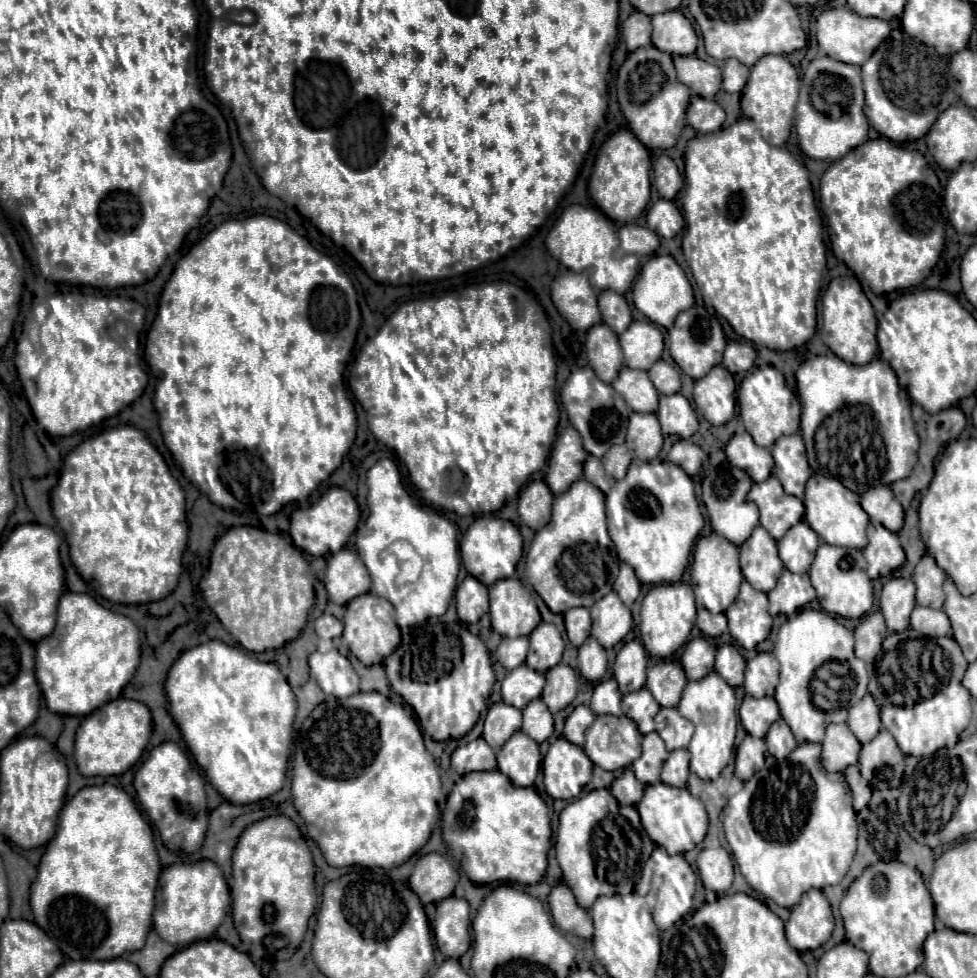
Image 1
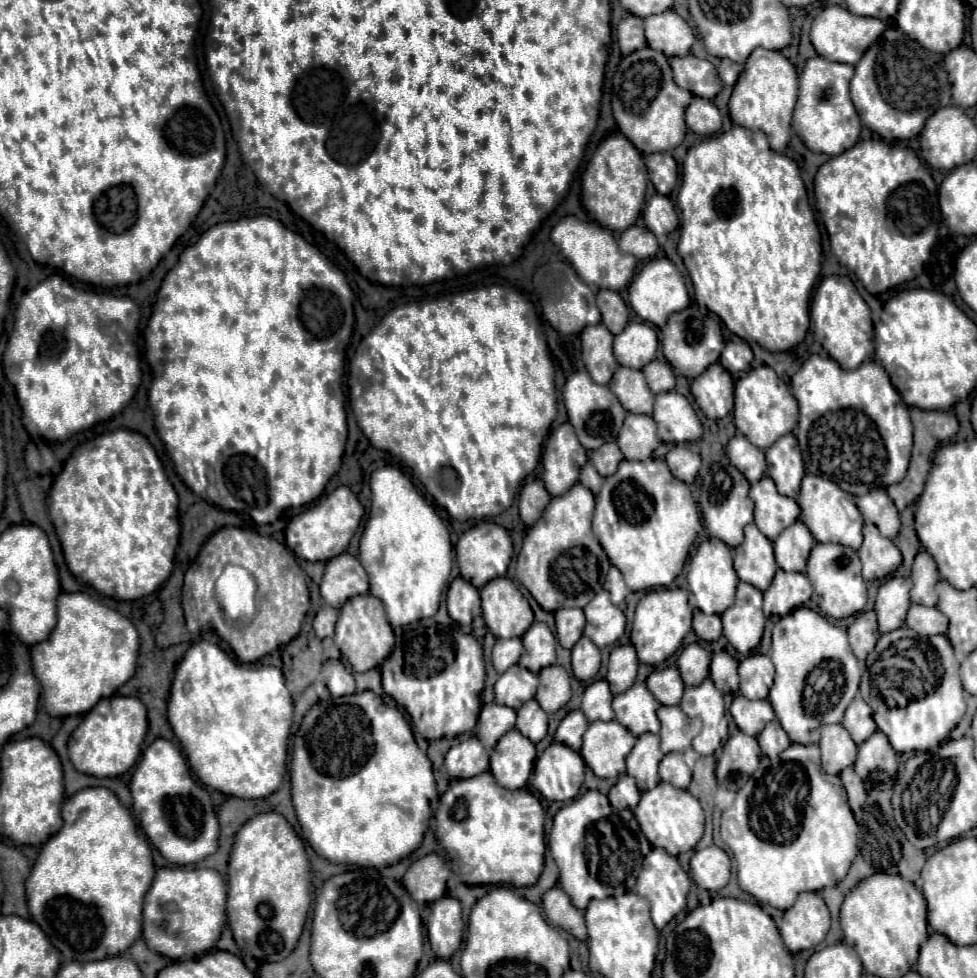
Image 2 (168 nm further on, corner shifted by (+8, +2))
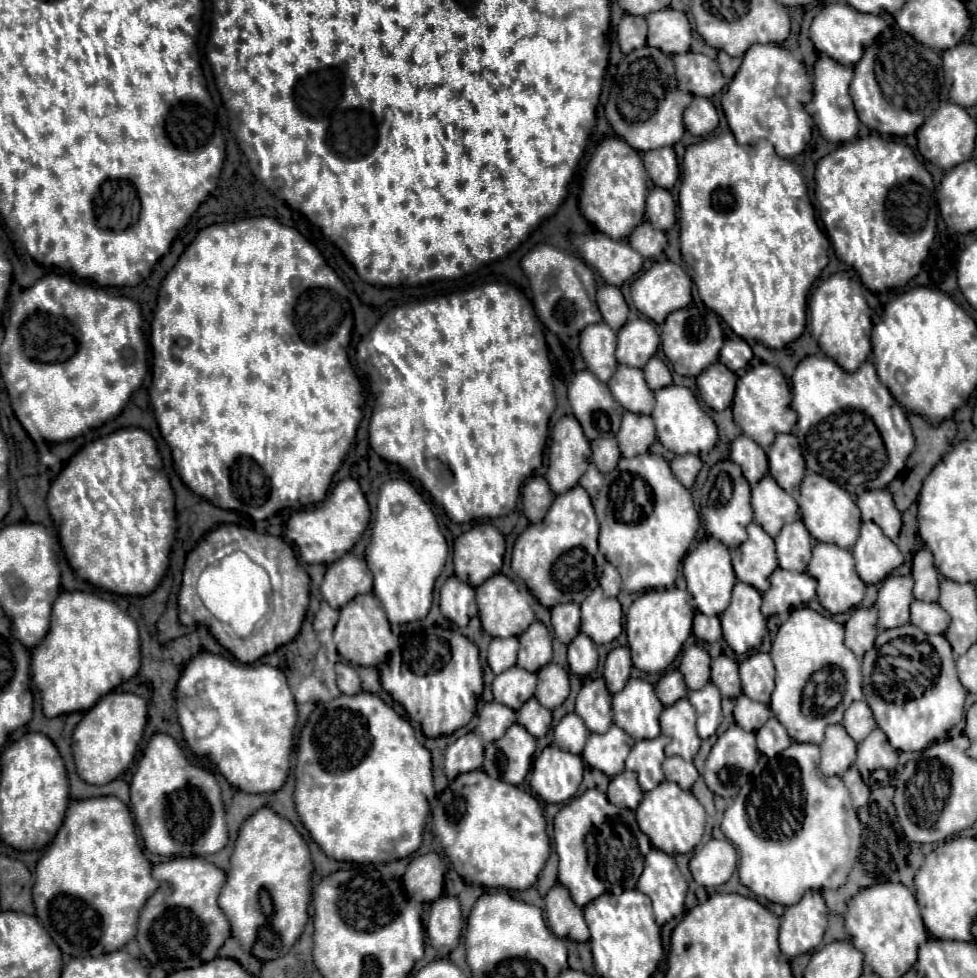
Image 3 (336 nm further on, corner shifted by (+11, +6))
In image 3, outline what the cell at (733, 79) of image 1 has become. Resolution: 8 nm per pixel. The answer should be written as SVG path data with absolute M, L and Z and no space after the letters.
M718 51L718 65L720 65L720 71L724 73L724 77L730 81L734 77L734 73L738 71L742 59L740 57L730 57L726 55L724 51Z

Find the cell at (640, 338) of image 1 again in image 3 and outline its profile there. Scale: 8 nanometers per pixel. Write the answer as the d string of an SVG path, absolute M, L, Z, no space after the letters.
M636 319L628 321L618 331L618 347L616 347L616 359L618 363L624 363L628 367L642 369L648 359L656 353L660 343L660 335L648 319Z

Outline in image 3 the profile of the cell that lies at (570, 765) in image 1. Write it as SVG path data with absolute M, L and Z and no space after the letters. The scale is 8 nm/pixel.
M550 745L534 761L530 787L546 803L562 803L562 801L576 795L576 791L578 791L578 787L582 783L582 773L584 773L584 761L582 761L580 755L572 755L568 751L558 749L556 745Z

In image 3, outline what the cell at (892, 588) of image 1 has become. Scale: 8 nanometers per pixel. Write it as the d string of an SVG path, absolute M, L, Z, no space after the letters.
M898 575L898 577L888 577L876 599L876 609L878 609L878 629L894 629L902 627L910 621L910 603L914 601L912 597L912 587L914 579L912 575Z

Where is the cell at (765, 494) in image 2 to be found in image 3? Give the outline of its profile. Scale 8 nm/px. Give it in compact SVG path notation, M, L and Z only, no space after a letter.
M766 475L752 489L752 507L754 521L770 535L776 537L784 523L794 523L798 517L798 503L774 483L770 475Z

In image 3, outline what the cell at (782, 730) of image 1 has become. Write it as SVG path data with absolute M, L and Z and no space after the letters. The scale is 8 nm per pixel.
M770 717L756 731L756 739L758 739L759 752L766 755L769 759L780 755L792 743L790 737L788 737L788 733L786 733L786 729L782 727L782 723L778 723L776 717Z

